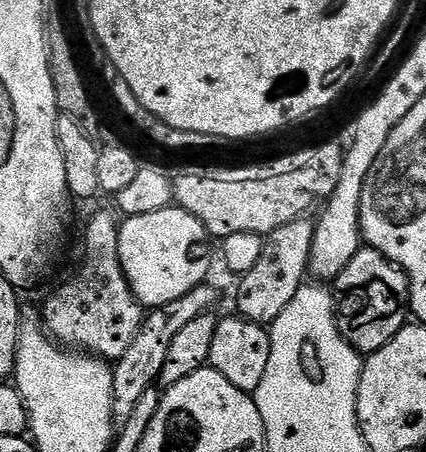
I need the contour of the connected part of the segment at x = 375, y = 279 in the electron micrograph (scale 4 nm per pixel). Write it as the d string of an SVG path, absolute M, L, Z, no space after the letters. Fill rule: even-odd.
M362 247L361 251L355 254L355 258L347 262L343 274L339 274L336 280L332 281L331 291L341 336L357 352L368 354L387 346L387 342L391 342L391 338L395 338L395 334L399 334L399 330L407 323L409 279L396 264L391 263L386 256L379 254L374 248Z

